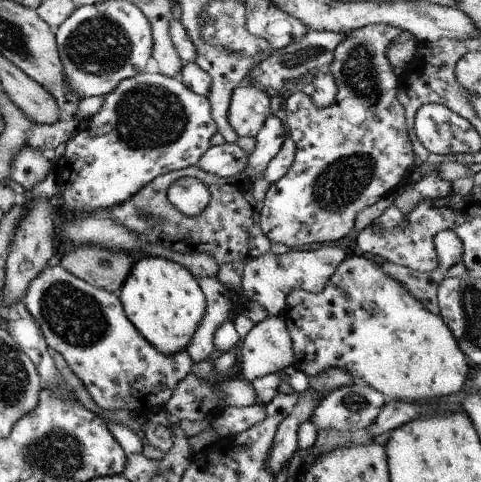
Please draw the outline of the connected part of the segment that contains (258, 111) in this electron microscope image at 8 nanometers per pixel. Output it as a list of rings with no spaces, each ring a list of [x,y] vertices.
[[[249,82],[234,88],[228,107],[228,123],[237,137],[256,137],[264,121],[272,117],[268,97]]]

